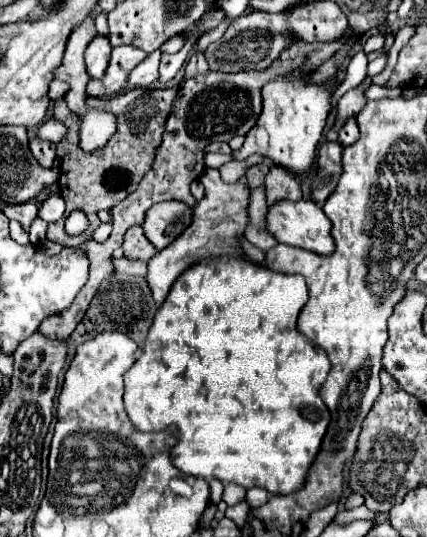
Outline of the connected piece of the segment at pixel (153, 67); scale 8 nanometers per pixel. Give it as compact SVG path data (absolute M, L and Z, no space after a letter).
M158 50L154 54L148 54L130 74L128 84L154 84L158 80Z

